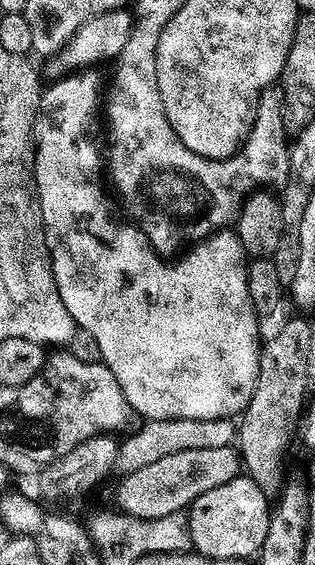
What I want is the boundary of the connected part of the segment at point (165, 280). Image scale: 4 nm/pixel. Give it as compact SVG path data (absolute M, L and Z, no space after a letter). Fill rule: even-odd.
M76 69L73 75L64 75L57 83L52 83L43 88L40 97L40 109L36 112L36 124L32 130L34 136L34 154L32 157L32 177L34 180L34 190L36 192L36 202L40 204L40 216L42 217L42 225L44 226L44 236L46 237L46 249L48 256L52 262L52 272L54 273L54 281L58 285L58 297L62 297L62 305L66 305L66 313L70 313L70 317L75 321L77 328L86 333L90 333L90 337L94 337L94 341L98 341L98 353L100 354L100 362L104 363L110 369L110 373L114 373L114 378L118 381L118 385L122 385L122 393L126 393L126 401L132 406L133 412L137 416L143 417L145 420L150 419L232 419L239 416L246 409L246 405L250 401L250 397L256 388L258 381L258 365L260 364L260 348L262 346L262 334L260 335L260 323L256 310L252 308L250 301L250 289L246 285L246 273L248 272L249 256L246 254L244 247L240 244L240 238L237 237L235 230L221 229L206 239L200 240L199 243L189 246L179 257L169 261L165 256L159 255L152 247L152 242L147 239L143 230L135 222L119 223L112 216L112 207L108 204L108 195L99 187L100 183L100 151L96 148L96 143L92 140L92 122L96 119L96 110L100 107L100 75L96 69Z

